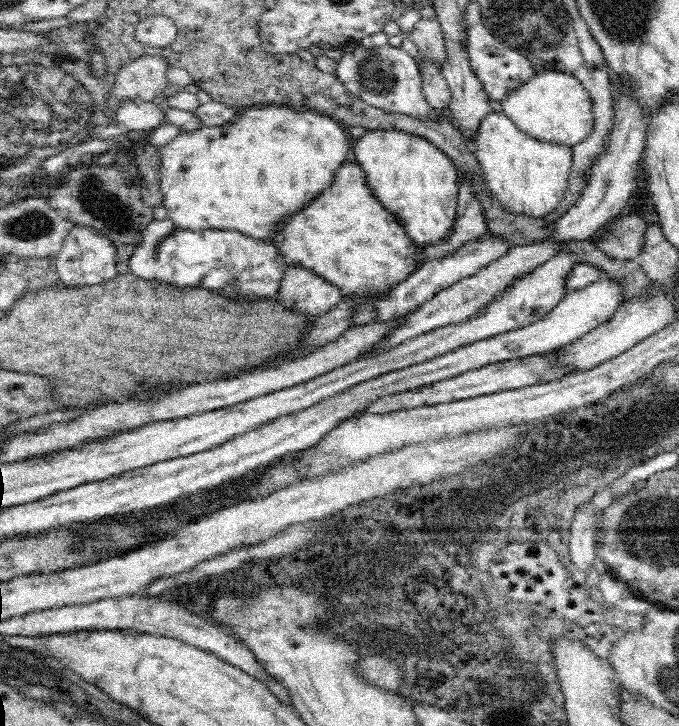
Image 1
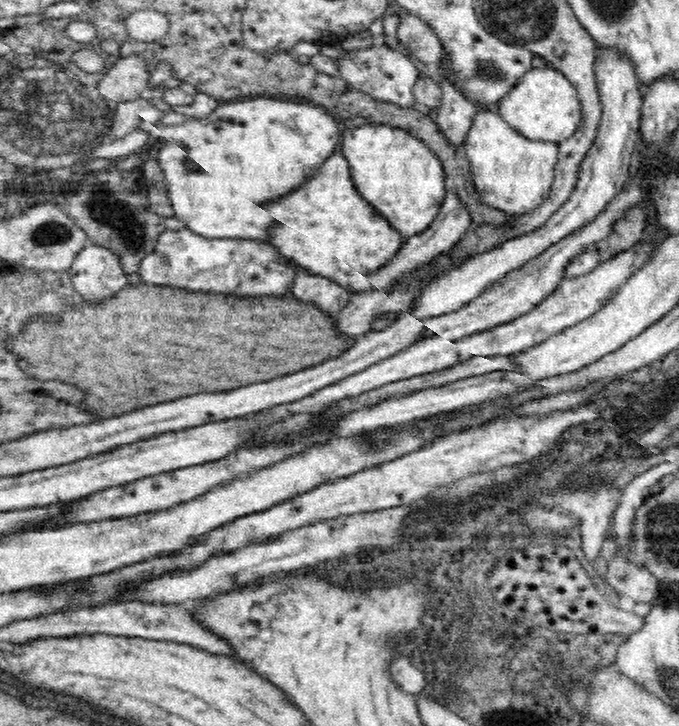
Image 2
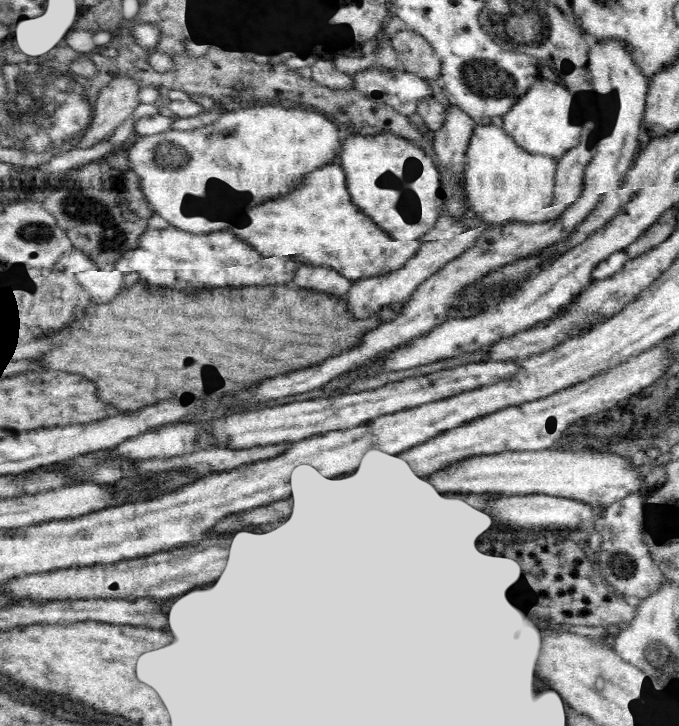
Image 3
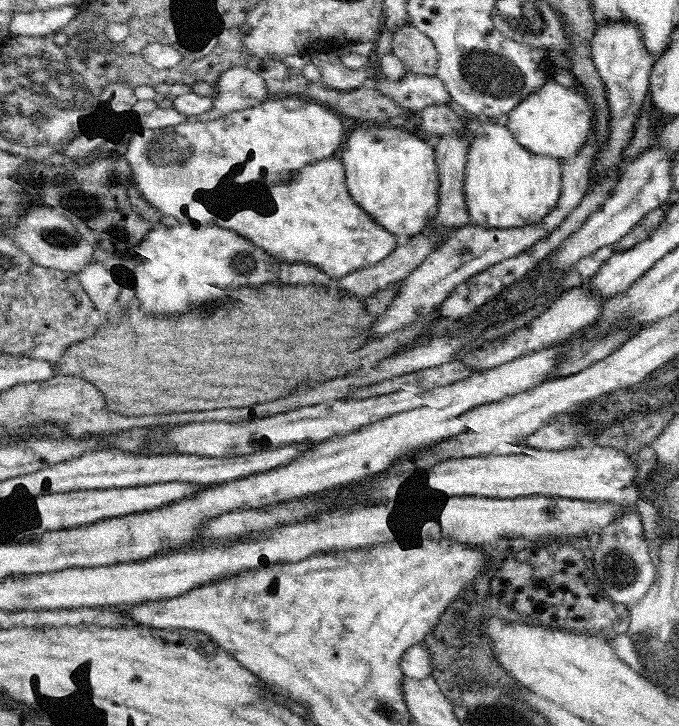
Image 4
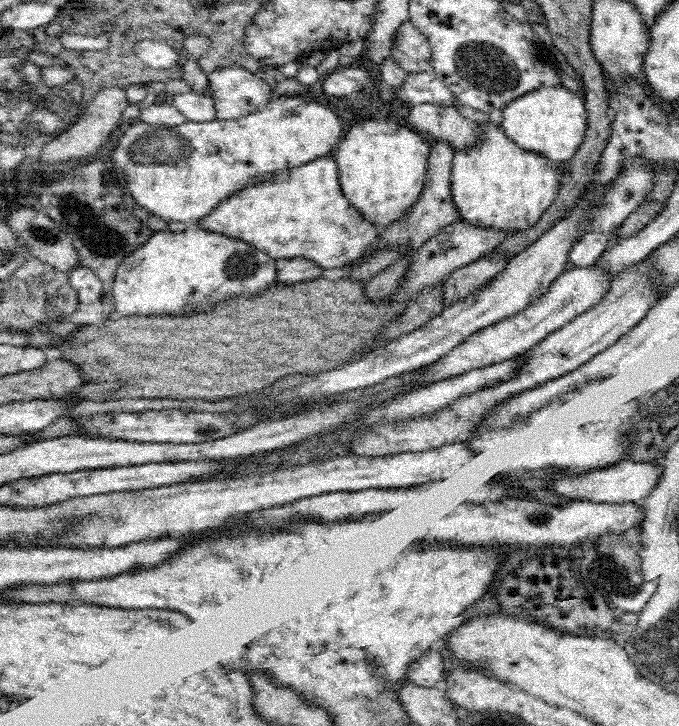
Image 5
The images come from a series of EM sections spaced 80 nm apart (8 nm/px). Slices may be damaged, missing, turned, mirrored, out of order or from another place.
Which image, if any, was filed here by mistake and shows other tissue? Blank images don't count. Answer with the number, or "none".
none

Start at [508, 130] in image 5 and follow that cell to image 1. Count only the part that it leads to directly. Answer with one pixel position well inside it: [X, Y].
[554, 107]

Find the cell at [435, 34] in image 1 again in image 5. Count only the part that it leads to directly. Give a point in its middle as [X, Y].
[410, 48]

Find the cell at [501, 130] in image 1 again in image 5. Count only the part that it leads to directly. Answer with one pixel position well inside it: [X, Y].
[496, 186]

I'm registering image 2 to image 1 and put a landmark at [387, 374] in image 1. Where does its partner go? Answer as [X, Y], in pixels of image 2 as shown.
[397, 381]

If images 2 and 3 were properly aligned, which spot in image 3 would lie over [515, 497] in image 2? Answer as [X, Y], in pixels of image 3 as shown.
[516, 488]

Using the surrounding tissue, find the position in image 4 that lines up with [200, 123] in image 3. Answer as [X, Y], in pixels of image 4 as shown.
[202, 117]

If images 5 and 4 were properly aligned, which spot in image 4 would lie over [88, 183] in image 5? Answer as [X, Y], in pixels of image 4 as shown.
[92, 185]

